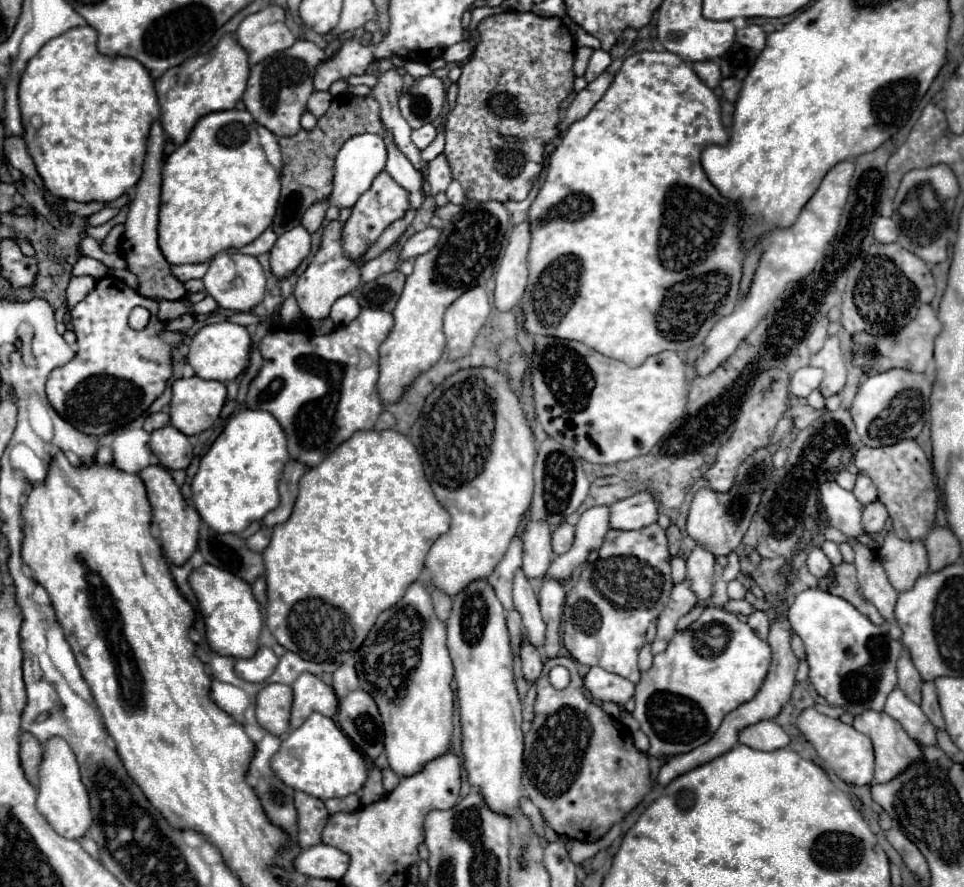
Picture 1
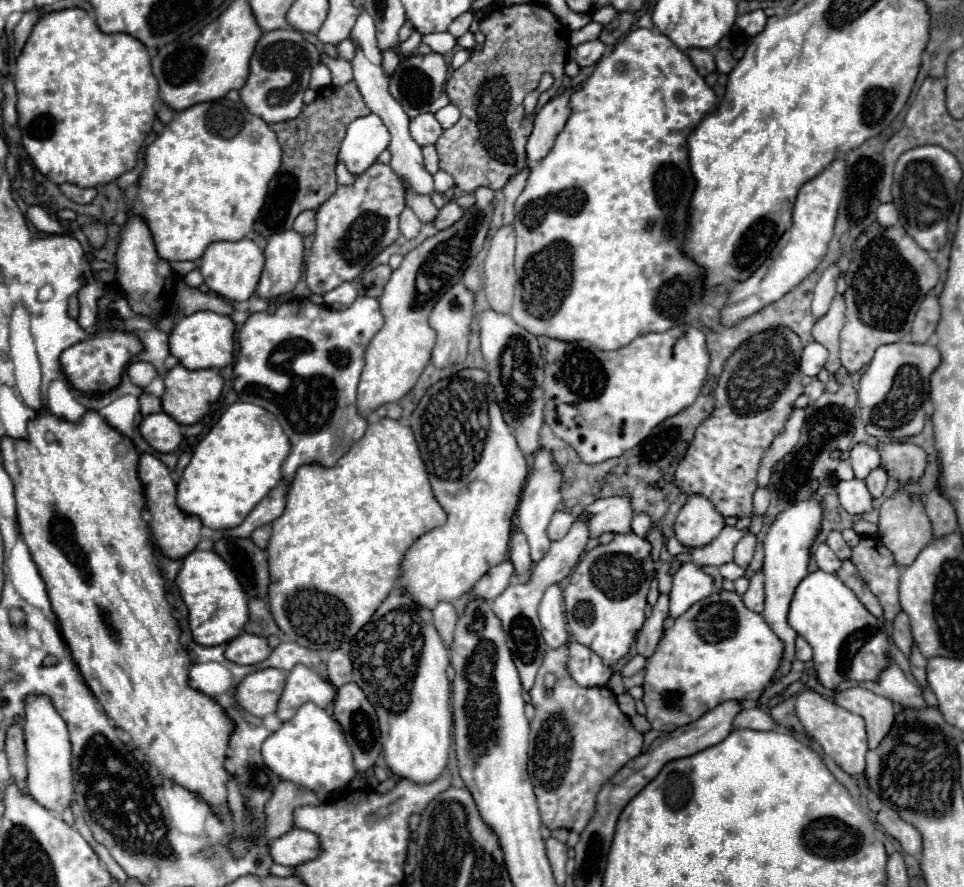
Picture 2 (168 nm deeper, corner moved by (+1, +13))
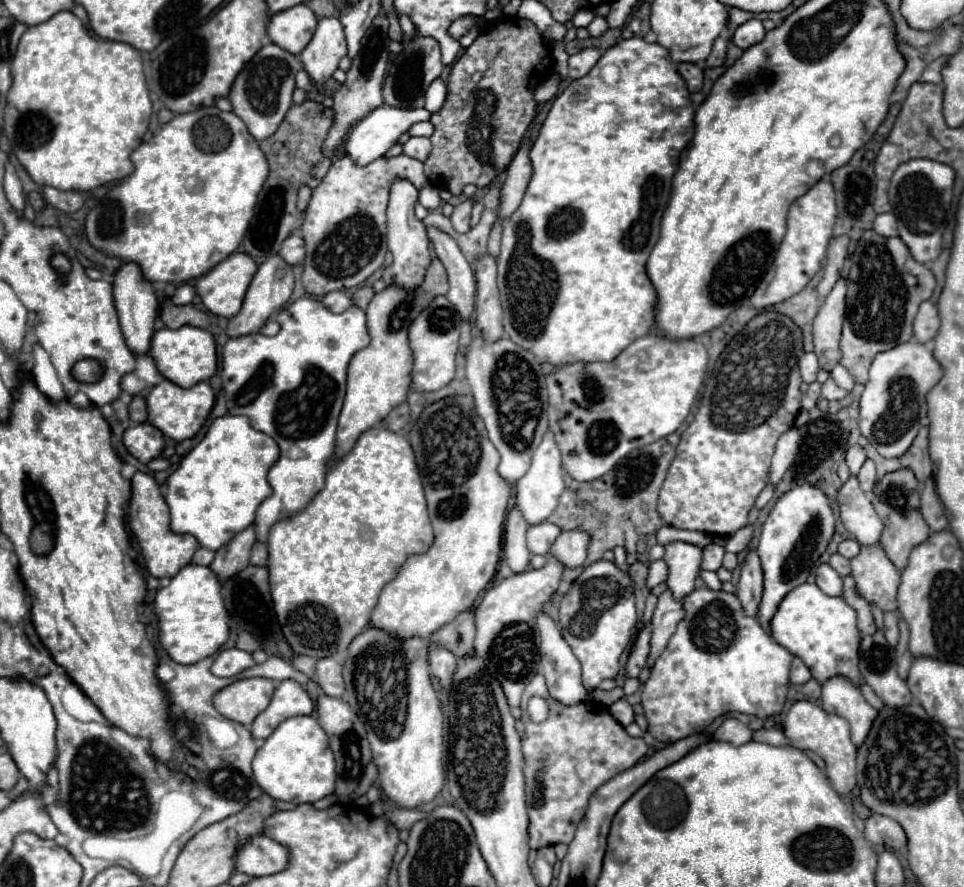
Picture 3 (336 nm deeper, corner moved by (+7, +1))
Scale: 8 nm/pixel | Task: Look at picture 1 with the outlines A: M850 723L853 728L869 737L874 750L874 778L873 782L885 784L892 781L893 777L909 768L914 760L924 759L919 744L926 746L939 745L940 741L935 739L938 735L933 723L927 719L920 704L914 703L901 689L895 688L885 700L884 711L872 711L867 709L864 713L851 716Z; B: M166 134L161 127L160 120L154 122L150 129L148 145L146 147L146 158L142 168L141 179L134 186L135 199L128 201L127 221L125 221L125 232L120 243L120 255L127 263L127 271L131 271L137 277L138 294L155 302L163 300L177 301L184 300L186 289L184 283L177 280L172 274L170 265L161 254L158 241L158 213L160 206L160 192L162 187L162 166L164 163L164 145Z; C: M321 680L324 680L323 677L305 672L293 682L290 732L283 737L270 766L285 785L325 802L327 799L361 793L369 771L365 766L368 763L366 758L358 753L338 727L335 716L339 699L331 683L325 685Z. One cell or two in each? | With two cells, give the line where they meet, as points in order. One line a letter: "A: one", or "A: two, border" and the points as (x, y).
A: two, border (883, 712), (886, 712), (895, 719), (918, 744)
B: one
C: two, border (334, 718), (320, 712), (311, 712), (296, 728), (290, 730)

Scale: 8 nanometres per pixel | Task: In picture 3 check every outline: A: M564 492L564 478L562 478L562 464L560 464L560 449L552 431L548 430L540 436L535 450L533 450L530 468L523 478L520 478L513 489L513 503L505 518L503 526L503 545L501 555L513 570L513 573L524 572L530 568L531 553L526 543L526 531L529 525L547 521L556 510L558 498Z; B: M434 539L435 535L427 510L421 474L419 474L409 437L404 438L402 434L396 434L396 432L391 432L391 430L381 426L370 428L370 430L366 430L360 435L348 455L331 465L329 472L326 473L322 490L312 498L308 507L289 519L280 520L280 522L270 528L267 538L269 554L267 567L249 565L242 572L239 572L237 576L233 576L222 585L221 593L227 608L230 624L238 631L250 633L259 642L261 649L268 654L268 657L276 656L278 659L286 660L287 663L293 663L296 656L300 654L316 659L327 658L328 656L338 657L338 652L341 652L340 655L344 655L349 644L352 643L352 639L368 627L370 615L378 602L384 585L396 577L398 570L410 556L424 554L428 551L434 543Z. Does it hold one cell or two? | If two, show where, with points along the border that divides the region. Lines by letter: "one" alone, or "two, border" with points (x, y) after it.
A: two, border (513, 503), (518, 507), (529, 524)
B: two, border (267, 567), (269, 592), (277, 622), (289, 646), (297, 654)

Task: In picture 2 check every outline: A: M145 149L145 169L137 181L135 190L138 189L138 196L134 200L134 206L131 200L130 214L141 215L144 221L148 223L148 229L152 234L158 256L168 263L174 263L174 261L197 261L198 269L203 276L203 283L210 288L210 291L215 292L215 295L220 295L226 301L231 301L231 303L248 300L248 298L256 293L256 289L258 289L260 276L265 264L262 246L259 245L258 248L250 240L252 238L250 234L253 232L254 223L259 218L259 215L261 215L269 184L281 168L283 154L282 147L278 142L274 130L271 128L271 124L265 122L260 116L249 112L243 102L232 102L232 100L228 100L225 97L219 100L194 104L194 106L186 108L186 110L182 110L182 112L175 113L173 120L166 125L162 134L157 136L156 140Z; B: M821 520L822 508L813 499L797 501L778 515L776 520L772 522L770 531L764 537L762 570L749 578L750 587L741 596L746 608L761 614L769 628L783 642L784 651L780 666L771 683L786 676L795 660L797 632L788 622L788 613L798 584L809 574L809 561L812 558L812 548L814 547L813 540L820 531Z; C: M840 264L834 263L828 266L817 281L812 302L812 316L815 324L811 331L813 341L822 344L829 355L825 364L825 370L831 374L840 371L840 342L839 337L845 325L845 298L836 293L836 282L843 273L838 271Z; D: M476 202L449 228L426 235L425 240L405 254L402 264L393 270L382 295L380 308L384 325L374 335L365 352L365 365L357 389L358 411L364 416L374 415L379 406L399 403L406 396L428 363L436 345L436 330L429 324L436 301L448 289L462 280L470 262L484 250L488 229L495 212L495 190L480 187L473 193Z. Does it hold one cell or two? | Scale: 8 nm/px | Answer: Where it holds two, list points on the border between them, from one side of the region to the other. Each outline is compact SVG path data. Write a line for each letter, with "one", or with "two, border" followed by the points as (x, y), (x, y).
A: two, border (249, 236), (247, 235), (236, 240), (211, 242), (205, 248), (198, 261)
B: two, border (762, 570), (764, 591), (762, 613)
C: two, border (837, 295), (831, 301), (827, 311), (815, 321)
D: one

